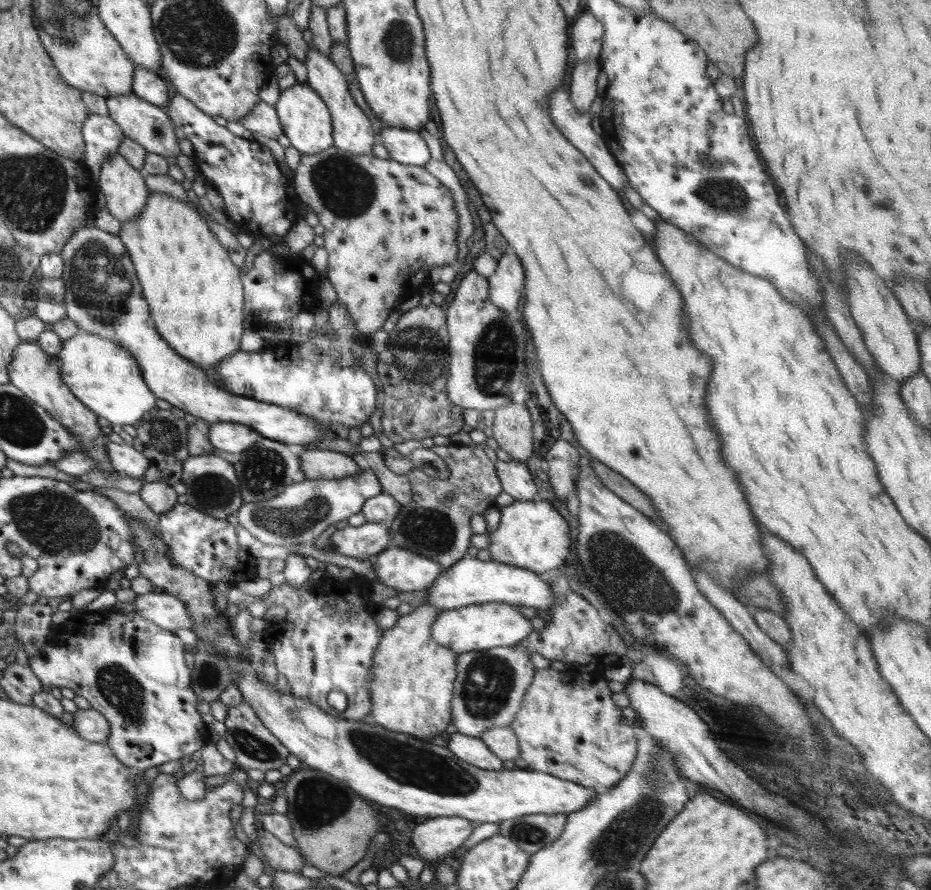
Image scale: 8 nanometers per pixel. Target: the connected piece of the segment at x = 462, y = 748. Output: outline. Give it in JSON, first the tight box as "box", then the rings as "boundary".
{"box":[447,733,504,771],"boundary":[[[454,733],[447,742],[451,752],[469,764],[482,770],[499,771],[504,769],[504,761],[498,759],[492,753],[480,737],[466,736],[462,733]]]}

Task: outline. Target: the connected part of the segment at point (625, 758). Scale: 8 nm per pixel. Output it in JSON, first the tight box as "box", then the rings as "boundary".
{"box":[509,667,636,790],"boundary":[[[551,667],[537,669],[532,683],[522,699],[519,711],[509,727],[515,731],[520,747],[520,758],[532,770],[569,780],[586,788],[606,790],[618,784],[632,767],[636,759],[636,725],[624,718],[623,709],[612,700],[612,691],[607,680],[595,673],[568,674]]]}

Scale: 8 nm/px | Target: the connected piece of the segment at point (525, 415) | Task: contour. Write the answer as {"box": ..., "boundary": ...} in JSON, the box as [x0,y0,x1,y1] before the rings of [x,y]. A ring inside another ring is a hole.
{"box":[492,401,533,461],"boundary":[[[512,401],[498,408],[492,436],[510,458],[526,461],[533,453],[532,418],[525,404]]]}

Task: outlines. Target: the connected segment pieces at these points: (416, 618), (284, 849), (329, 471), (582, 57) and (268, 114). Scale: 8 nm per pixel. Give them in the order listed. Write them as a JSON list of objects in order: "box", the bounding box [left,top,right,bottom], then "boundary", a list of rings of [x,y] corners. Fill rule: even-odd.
[{"box":[369,604,458,740],"boundary":[[[422,604],[412,613],[400,617],[393,628],[383,632],[378,650],[374,652],[374,662],[371,666],[372,710],[369,712],[369,721],[394,732],[402,732],[428,740],[440,735],[452,722],[451,699],[454,694],[454,682],[458,676],[456,672],[458,654],[448,648],[440,647],[429,636],[429,628],[436,622],[440,613],[434,605]]]},{"box":[255,829,306,874],"boundary":[[[265,829],[255,833],[262,848],[262,854],[266,856],[268,864],[274,871],[288,871],[300,874],[300,870],[306,862],[296,848],[280,842],[271,832]]]},{"box":[298,450,362,480],"boundary":[[[298,450],[299,465],[308,480],[335,479],[355,475],[362,467],[357,465],[353,457],[332,450]]]},{"box":[572,11,603,61],"boundary":[[[586,11],[582,16],[576,18],[576,23],[572,25],[572,48],[578,61],[600,60],[601,44],[603,39],[602,23],[590,11]]]},{"box":[241,100,283,140],"boundary":[[[262,100],[242,119],[241,124],[252,134],[257,133],[273,140],[283,136],[282,125],[274,105]]]}]

